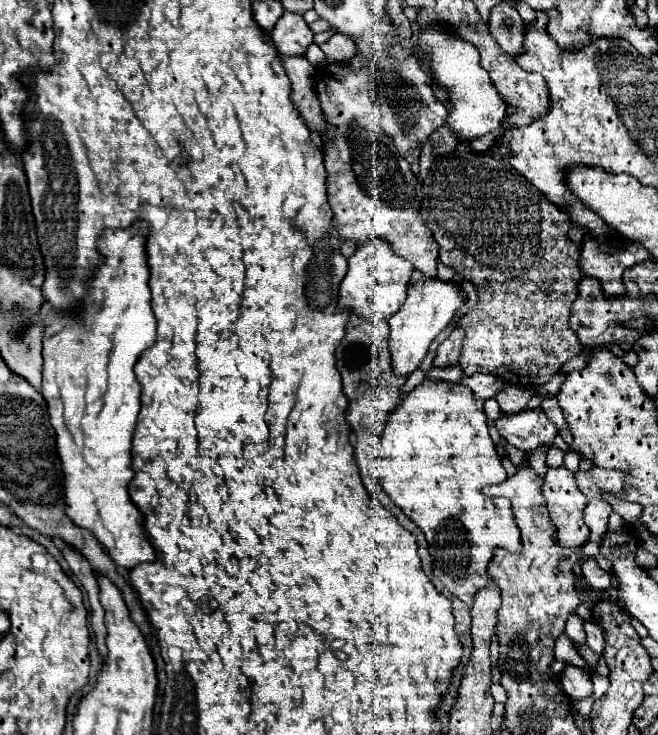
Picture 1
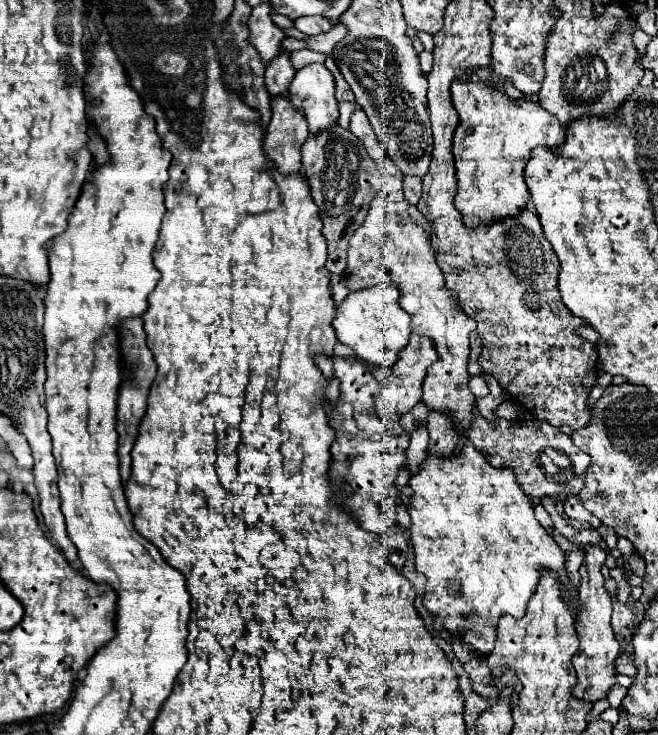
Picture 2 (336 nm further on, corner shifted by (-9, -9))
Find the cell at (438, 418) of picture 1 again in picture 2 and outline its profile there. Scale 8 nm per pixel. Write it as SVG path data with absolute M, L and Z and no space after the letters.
M465 443L453 457L425 457L417 473L411 475L413 489L411 515L411 545L415 551L417 571L427 575L423 605L443 623L443 627L459 635L477 655L487 657L493 651L497 621L503 613L517 619L525 615L527 601L537 589L543 569L553 569L561 575L565 585L565 557L549 533L533 515L533 503L517 485L511 469L497 469L489 465L487 453L481 453L471 443Z

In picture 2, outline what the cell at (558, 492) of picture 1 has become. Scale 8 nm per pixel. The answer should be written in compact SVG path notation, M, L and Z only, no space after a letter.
M581 545L581 551L585 555L583 565L579 569L581 611L577 613L577 621L575 621L575 631L579 635L579 653L573 657L573 667L577 671L579 683L573 689L573 693L581 699L597 701L597 699L603 699L607 695L607 689L615 685L617 671L613 667L613 661L619 655L619 641L615 639L615 633L611 629L611 597L609 597L609 591L603 587L603 575L599 573L607 553L597 545Z

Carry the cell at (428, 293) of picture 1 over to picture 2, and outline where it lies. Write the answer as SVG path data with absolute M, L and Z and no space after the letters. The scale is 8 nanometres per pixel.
M413 333L411 339L409 339L409 345L399 353L399 361L389 371L379 371L377 373L377 381L381 383L381 389L383 389L383 393L375 401L377 413L381 417L409 413L413 409L413 405L421 401L423 379L425 379L427 367L433 361L437 361L437 349L433 349L433 341L429 341L429 337L421 337L421 335Z

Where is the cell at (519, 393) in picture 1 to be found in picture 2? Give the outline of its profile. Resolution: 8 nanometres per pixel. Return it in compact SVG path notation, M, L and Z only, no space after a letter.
M471 377L471 381L469 381L469 387L471 387L471 391L473 391L473 395L475 397L485 397L485 395L489 395L489 385L485 383L485 379L483 377Z

